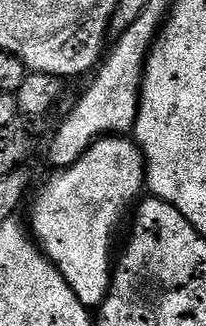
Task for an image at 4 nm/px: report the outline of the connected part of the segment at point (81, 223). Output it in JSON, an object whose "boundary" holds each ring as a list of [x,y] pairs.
{"boundary":[[[108,136],[99,139],[98,142],[81,155],[80,158],[72,166],[64,166],[58,171],[56,178],[51,178],[43,186],[43,191],[35,198],[35,203],[31,206],[31,222],[29,221],[29,230],[33,235],[38,247],[43,251],[46,258],[55,265],[61,272],[61,276],[65,276],[65,280],[69,284],[69,288],[73,288],[73,292],[77,296],[77,300],[81,300],[81,304],[88,308],[98,308],[103,305],[103,301],[107,299],[107,293],[111,287],[111,275],[113,273],[113,254],[111,258],[111,245],[115,242],[115,233],[119,230],[119,225],[128,217],[129,211],[140,201],[141,195],[145,190],[147,181],[147,165],[143,163],[143,154],[134,141],[127,136]]]}

